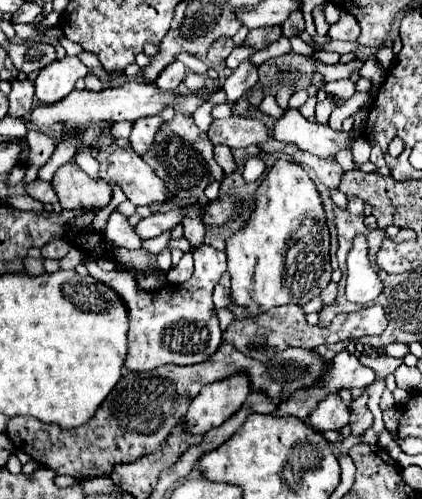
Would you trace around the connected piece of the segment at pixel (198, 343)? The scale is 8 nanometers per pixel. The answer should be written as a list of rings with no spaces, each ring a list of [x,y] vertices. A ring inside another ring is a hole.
[[[211,245],[193,249],[195,273],[183,285],[163,285],[157,291],[141,291],[135,275],[125,269],[103,271],[97,263],[87,263],[87,271],[101,283],[107,283],[125,301],[129,309],[129,353],[125,365],[131,371],[149,371],[165,363],[195,365],[209,359],[221,345],[221,329],[211,301],[213,289],[221,275],[227,271],[227,257]]]

